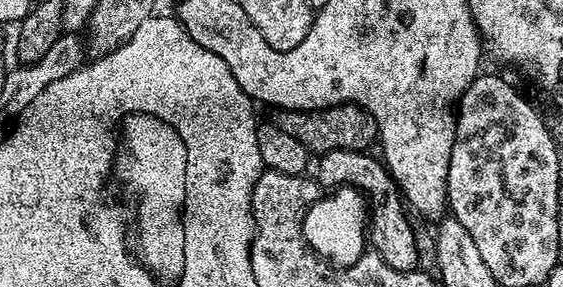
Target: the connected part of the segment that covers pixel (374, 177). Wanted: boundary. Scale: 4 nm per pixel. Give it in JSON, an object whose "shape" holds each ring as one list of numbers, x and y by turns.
{"shape":[[329,151,324,153,318,158,319,174,317,174,317,180,323,187,327,187,327,185,329,185,328,187,351,186,364,194,369,202,370,248,379,253,381,259,385,259,385,263,389,263,389,267,393,267,397,271,413,271,420,264,418,262,419,245,415,242,415,229,411,226,410,219,407,218,408,210,405,208,403,194,400,193,398,185,391,178,391,174,387,172,387,166,378,156,370,157,371,155,367,151]]}

